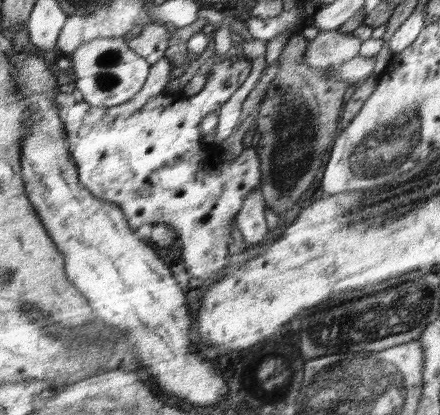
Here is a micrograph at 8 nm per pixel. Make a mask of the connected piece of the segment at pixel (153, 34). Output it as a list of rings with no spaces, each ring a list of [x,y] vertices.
[[[155,22],[145,26],[138,36],[125,44],[152,65],[164,58],[166,48],[171,41],[171,33],[166,26]]]

